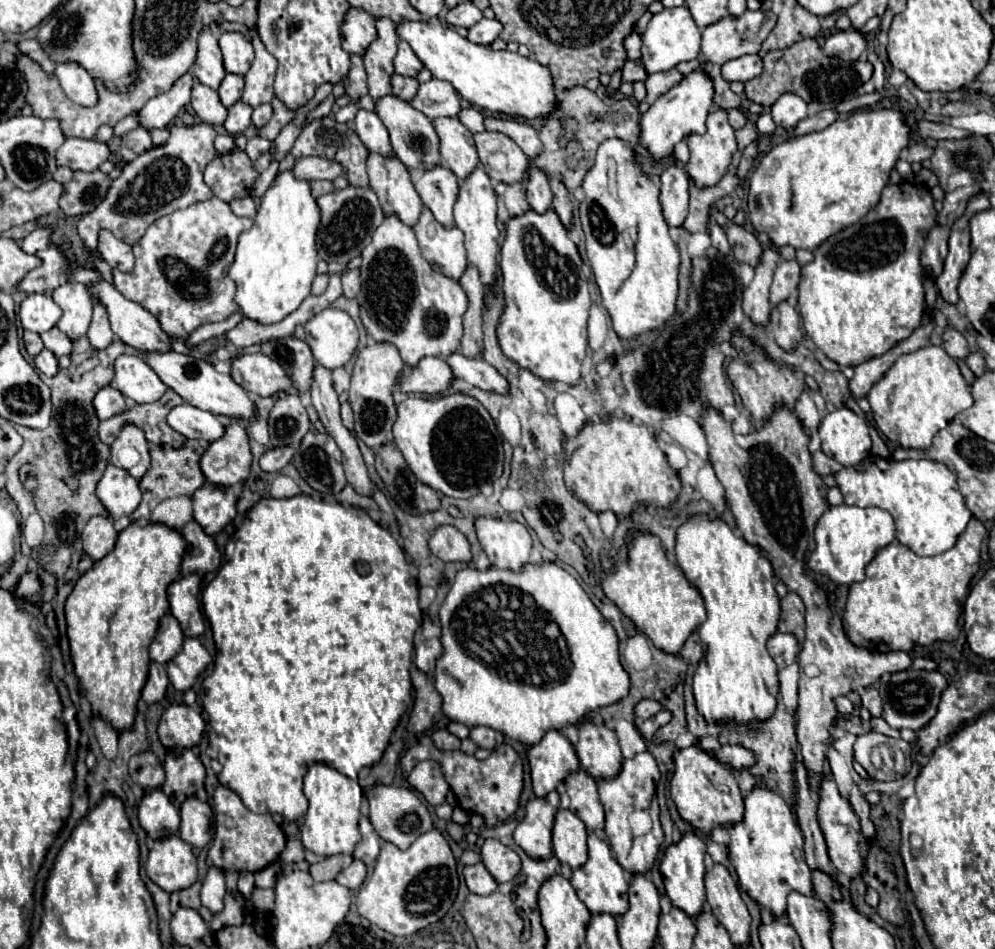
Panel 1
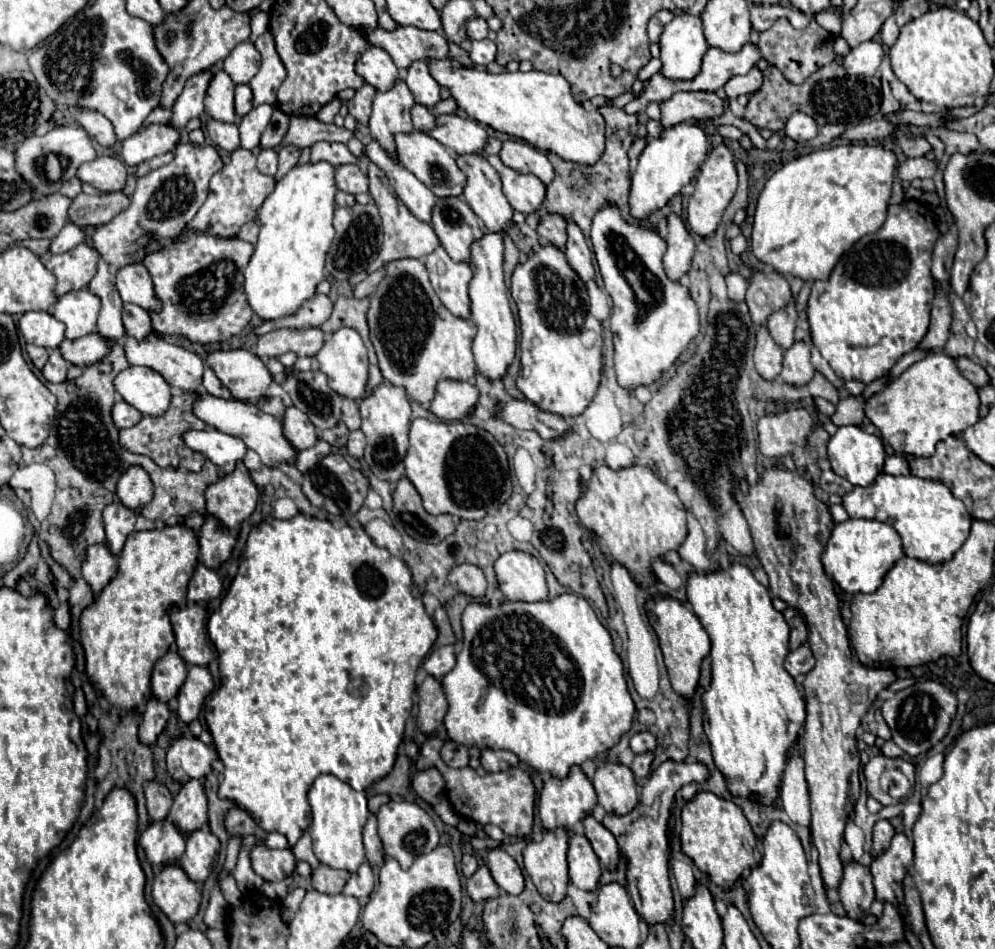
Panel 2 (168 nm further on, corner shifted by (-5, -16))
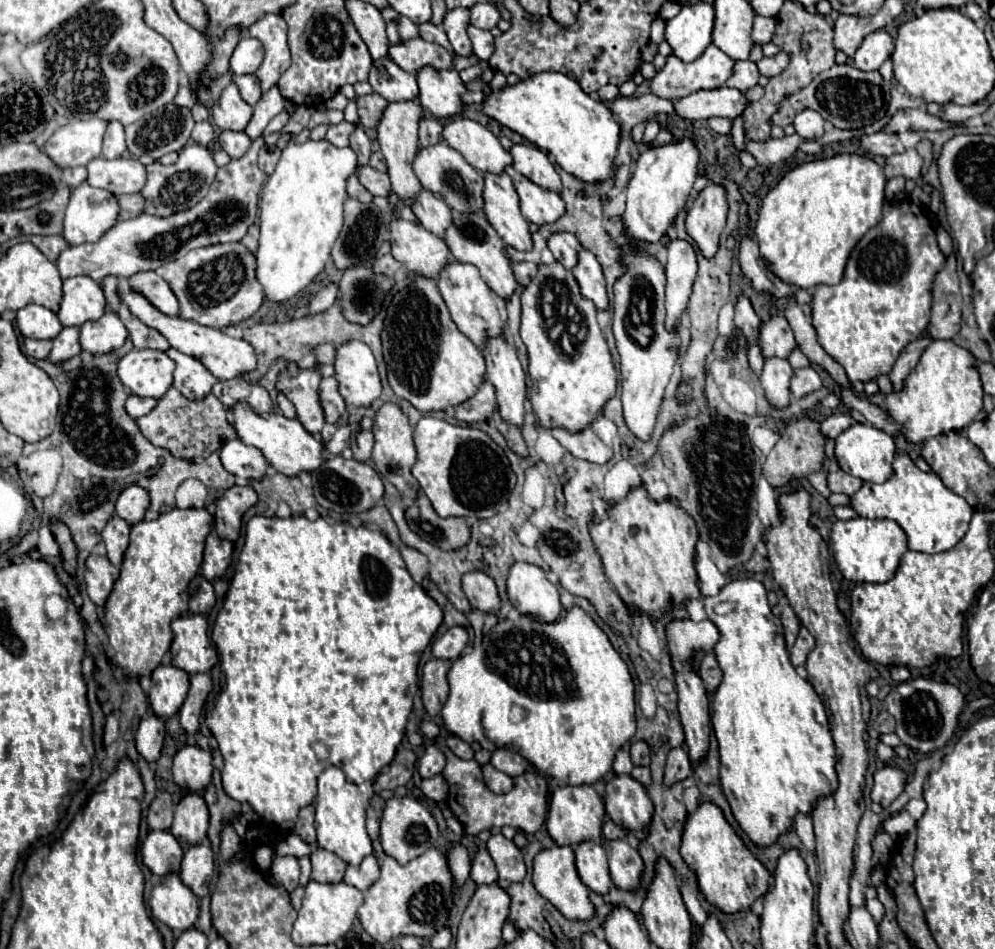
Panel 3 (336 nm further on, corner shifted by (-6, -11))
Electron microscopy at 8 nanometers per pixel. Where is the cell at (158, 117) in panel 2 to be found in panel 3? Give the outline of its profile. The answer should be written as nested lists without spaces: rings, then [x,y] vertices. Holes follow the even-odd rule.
[[[179,87],[173,103],[175,103],[177,107],[187,107],[187,109],[191,109],[191,107],[195,105],[195,103],[193,103],[193,93],[191,93],[191,89],[189,89],[189,87]]]

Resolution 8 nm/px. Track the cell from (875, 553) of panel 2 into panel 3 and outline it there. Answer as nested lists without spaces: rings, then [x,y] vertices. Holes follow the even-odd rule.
[[[863,519],[835,521],[831,529],[833,557],[847,581],[853,583],[885,583],[895,575],[901,555],[907,551],[905,531],[891,519]]]

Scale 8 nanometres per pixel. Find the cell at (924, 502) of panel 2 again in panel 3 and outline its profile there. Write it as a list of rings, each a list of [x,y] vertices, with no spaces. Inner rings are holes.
[[[897,455],[893,461],[893,475],[877,485],[863,483],[863,487],[851,497],[851,507],[857,515],[867,519],[893,519],[907,533],[909,549],[921,553],[941,553],[953,549],[969,529],[973,509],[969,503],[947,489],[935,473],[921,471],[909,455]]]

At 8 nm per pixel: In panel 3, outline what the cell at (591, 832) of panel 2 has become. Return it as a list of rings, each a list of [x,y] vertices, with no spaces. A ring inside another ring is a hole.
[[[603,839],[603,849],[609,855],[611,879],[621,889],[635,889],[643,871],[643,859],[623,839]]]

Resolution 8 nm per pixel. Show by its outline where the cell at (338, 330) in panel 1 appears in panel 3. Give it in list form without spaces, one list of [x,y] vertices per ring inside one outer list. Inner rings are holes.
[[[349,339],[335,351],[335,379],[339,393],[347,405],[369,407],[381,395],[381,381],[371,349],[359,341]]]

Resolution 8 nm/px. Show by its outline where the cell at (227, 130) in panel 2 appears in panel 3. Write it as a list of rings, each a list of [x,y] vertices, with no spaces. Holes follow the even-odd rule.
[[[221,131],[219,145],[231,155],[231,159],[237,159],[249,149],[251,139],[243,131]]]

